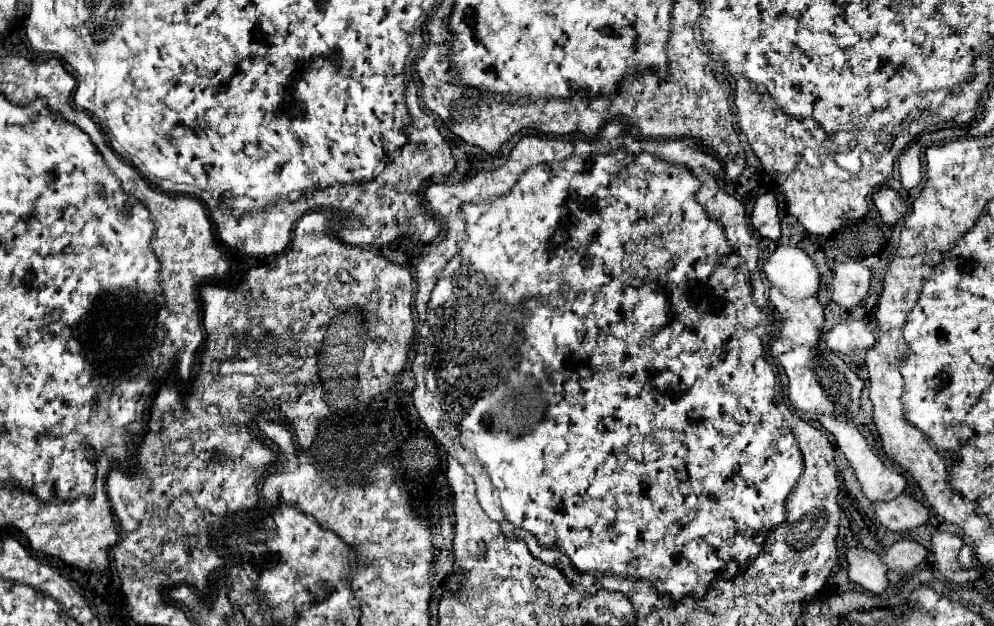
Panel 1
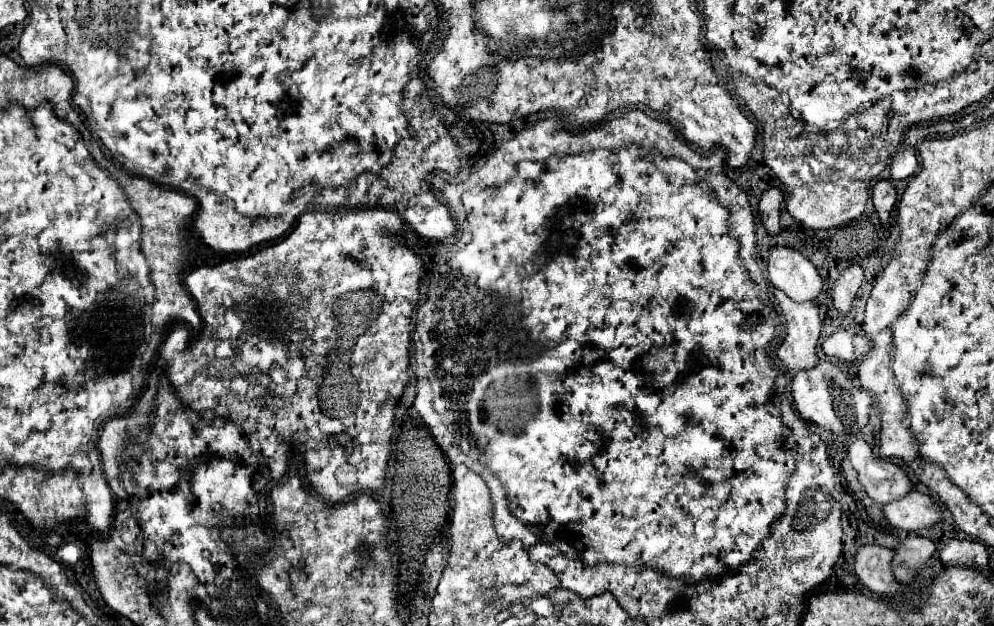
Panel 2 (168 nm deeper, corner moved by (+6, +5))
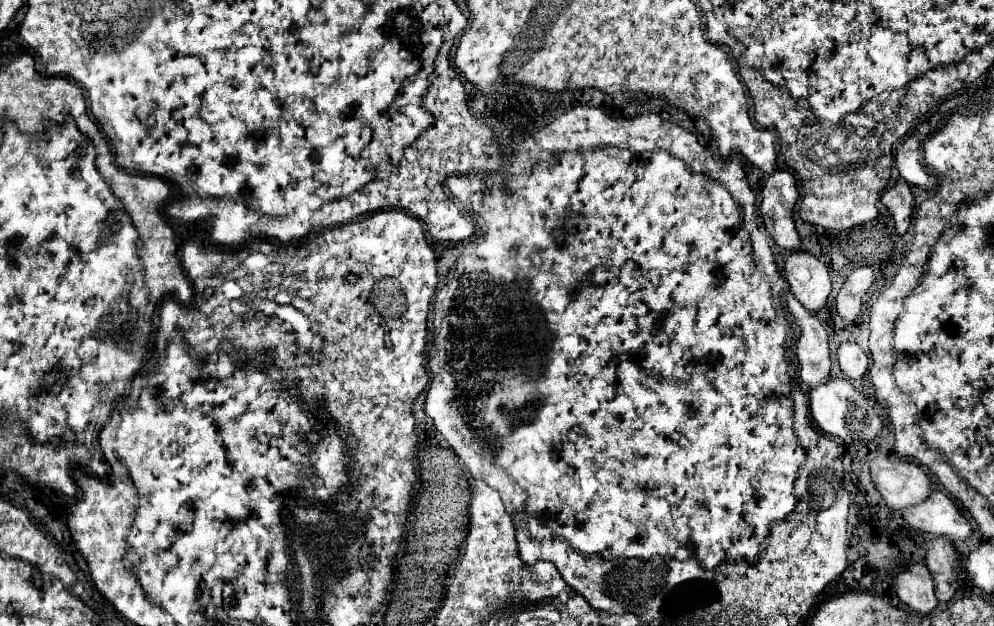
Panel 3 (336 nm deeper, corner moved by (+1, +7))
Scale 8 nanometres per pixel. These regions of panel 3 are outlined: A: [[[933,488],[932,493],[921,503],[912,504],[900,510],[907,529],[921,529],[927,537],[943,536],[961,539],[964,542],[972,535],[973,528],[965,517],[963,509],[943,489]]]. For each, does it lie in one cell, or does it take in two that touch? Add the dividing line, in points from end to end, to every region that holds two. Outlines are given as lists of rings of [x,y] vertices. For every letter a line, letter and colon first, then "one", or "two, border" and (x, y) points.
A: one

